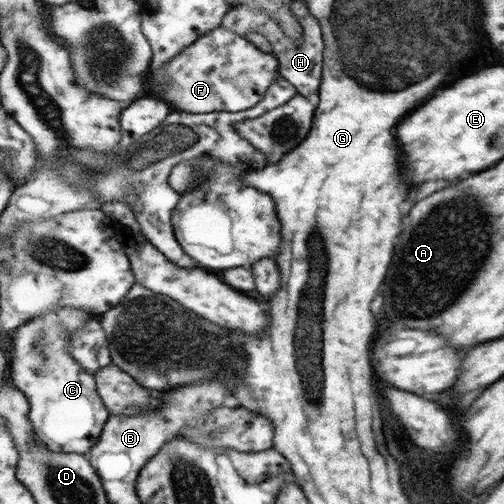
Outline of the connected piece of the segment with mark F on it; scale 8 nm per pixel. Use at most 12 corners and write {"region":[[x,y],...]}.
{"region":[[218,27],[148,74],[194,114],[263,100],[279,60]]}

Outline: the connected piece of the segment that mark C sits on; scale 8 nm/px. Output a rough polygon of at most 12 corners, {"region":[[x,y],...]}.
{"region":[[60,308],[14,332],[9,376],[34,442],[86,456],[110,417]]}

